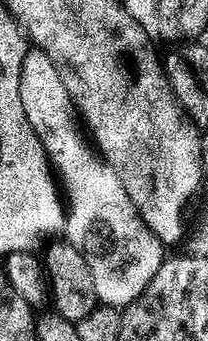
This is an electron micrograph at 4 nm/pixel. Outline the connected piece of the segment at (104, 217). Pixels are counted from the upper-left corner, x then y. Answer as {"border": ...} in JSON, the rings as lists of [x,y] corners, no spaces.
{"border":[[[30,47],[26,49],[23,58],[22,71],[19,74],[19,100],[22,101],[23,112],[26,113],[27,120],[31,123],[31,128],[34,129],[35,134],[39,137],[39,142],[43,146],[45,158],[50,164],[50,169],[58,182],[65,206],[65,224],[63,227],[64,241],[69,242],[73,248],[87,261],[87,268],[90,269],[91,277],[94,279],[95,294],[98,301],[104,306],[114,306],[117,309],[127,307],[136,300],[143,292],[143,288],[150,282],[152,276],[161,267],[161,263],[165,259],[165,246],[160,242],[153,232],[147,228],[146,221],[139,215],[138,208],[131,201],[131,196],[124,191],[123,184],[119,181],[119,176],[115,175],[114,169],[107,165],[104,158],[100,156],[96,147],[88,140],[88,137],[83,136],[83,131],[80,115],[76,111],[76,106],[70,98],[70,93],[67,92],[66,85],[60,79],[59,72],[55,69],[55,64],[52,64],[51,58],[45,52],[37,47]]]}

